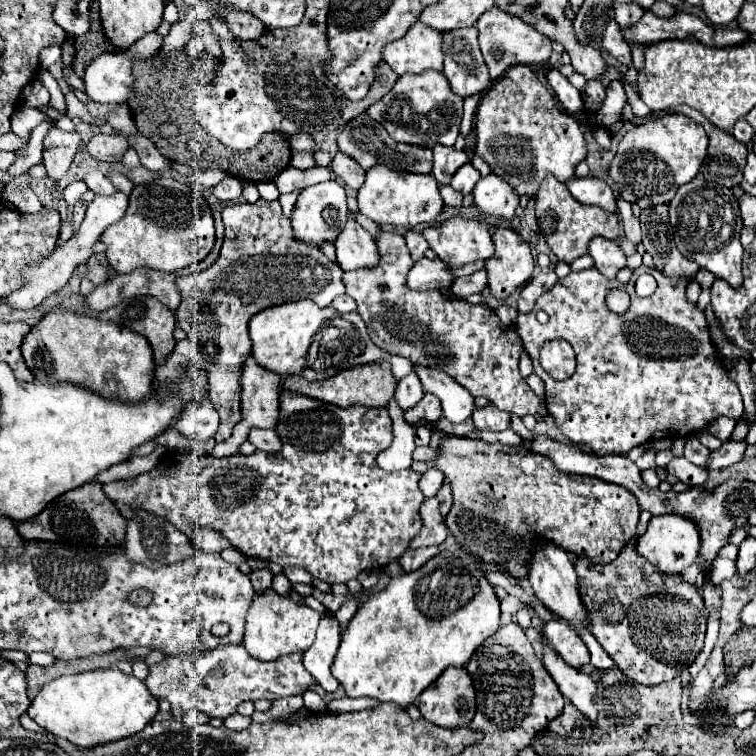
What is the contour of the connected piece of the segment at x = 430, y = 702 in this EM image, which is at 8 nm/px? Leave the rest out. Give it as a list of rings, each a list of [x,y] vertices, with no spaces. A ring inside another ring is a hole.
[[[449,668],[419,698],[419,710],[425,720],[457,728],[469,726],[475,714],[475,688],[465,668]]]

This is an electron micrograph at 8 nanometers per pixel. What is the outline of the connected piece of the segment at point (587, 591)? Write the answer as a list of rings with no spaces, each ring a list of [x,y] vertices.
[[[635,540],[621,550],[619,558],[613,562],[613,568],[593,564],[585,556],[575,556],[575,572],[579,578],[579,594],[587,612],[589,630],[629,680],[653,686],[673,680],[683,668],[693,664],[703,648],[707,624],[705,602],[699,594],[699,586],[685,582],[681,574],[661,574],[655,570],[655,566],[635,550]]]

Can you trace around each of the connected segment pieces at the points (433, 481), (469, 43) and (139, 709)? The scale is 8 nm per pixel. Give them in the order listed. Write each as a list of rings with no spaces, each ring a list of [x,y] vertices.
[[[437,468],[427,470],[427,472],[421,476],[421,482],[419,482],[421,492],[423,492],[425,496],[435,496],[437,490],[441,488],[441,484],[443,484],[443,478],[445,478],[445,476],[443,476],[441,470],[437,470]]]
[[[459,28],[451,32],[443,32],[443,54],[445,54],[445,64],[443,64],[443,74],[449,78],[449,84],[455,94],[467,98],[475,92],[485,92],[489,86],[489,76],[485,70],[485,62],[477,44],[477,28]]]
[[[101,668],[101,670],[83,672],[77,676],[61,676],[53,682],[45,684],[29,706],[29,716],[41,728],[45,728],[47,732],[51,732],[55,736],[69,740],[71,744],[75,744],[79,748],[95,748],[101,744],[117,742],[121,738],[129,738],[129,736],[137,734],[141,728],[145,728],[145,724],[149,724],[157,712],[159,712],[159,702],[149,694],[145,684],[131,674],[123,674],[117,668],[115,670]]]

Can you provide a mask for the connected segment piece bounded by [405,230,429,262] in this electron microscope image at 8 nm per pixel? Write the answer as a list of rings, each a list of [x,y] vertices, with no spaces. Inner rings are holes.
[[[409,230],[409,232],[405,234],[405,240],[407,240],[407,246],[409,246],[411,256],[413,256],[415,262],[417,262],[417,260],[425,254],[425,250],[429,248],[429,244],[427,244],[427,240],[423,238],[421,232],[413,232],[413,230]]]

